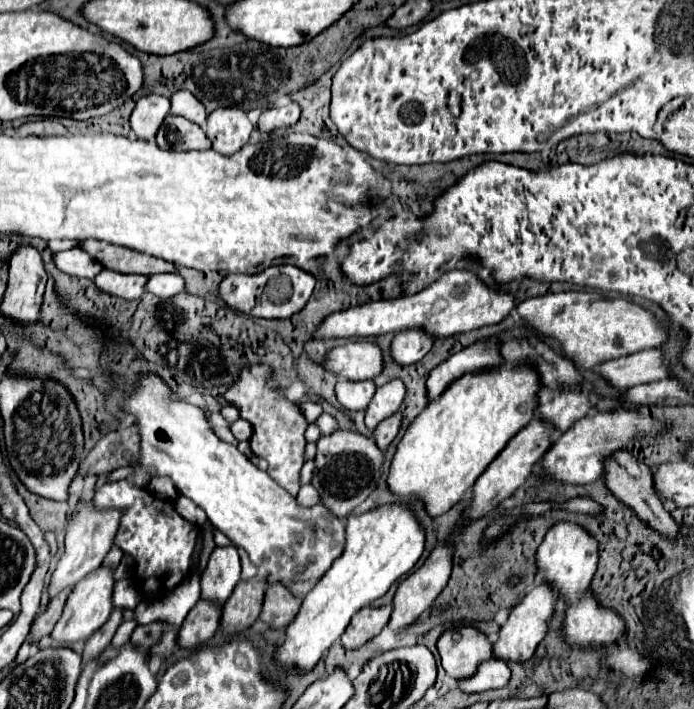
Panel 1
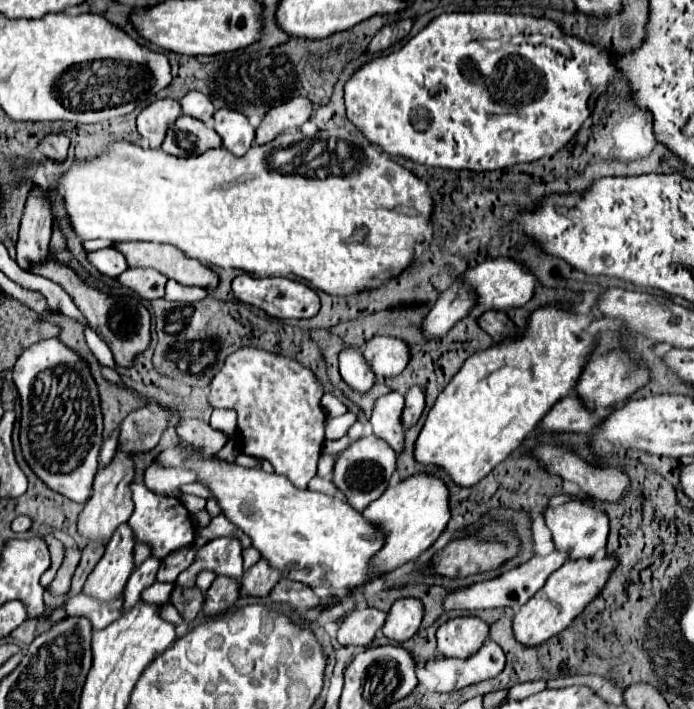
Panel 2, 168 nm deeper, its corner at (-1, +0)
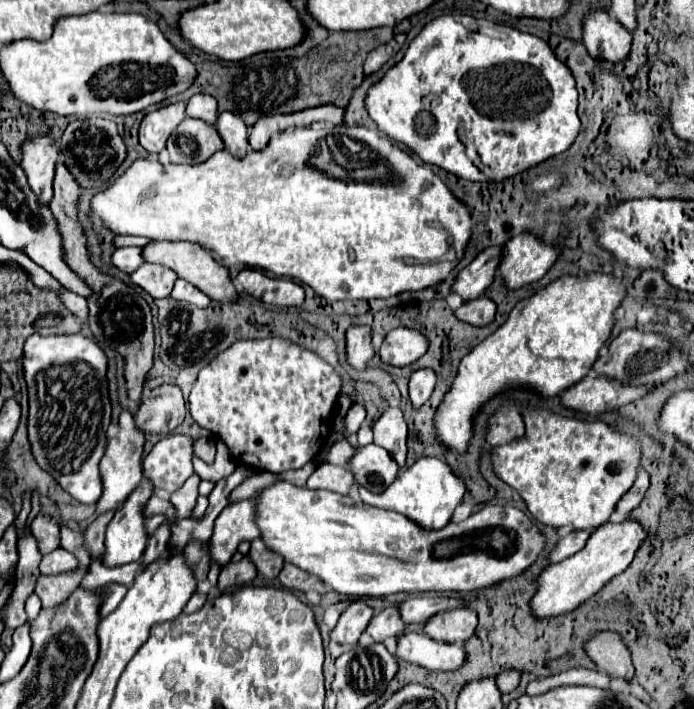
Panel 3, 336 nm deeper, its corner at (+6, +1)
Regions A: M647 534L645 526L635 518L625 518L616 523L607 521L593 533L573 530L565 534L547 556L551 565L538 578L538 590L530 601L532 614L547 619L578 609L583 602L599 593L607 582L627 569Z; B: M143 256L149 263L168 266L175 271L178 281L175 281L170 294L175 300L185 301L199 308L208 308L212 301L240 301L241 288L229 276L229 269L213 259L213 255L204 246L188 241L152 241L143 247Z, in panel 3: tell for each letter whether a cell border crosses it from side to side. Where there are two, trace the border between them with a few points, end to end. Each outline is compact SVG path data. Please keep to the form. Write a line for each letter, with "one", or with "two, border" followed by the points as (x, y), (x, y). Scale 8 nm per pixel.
A: two, border (592, 533), (580, 549), (562, 560), (551, 564)
B: two, border (178, 279), (182, 278), (191, 281), (211, 301)

